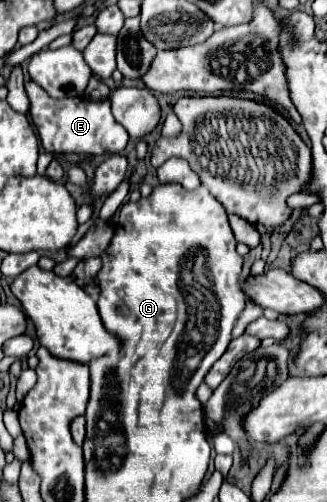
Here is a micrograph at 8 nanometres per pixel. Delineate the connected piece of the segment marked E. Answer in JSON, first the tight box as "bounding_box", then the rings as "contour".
{"bounding_box":[25,82,129,156],"contour":[[[27,82],[25,90],[29,94],[31,100],[31,110],[29,116],[33,120],[33,124],[37,126],[39,132],[39,140],[43,144],[43,148],[49,154],[89,154],[89,156],[103,156],[103,154],[117,154],[127,146],[129,134],[127,130],[113,118],[111,114],[111,102],[107,100],[89,100],[89,104],[83,98],[51,98],[41,86],[37,86],[35,82]]]}

